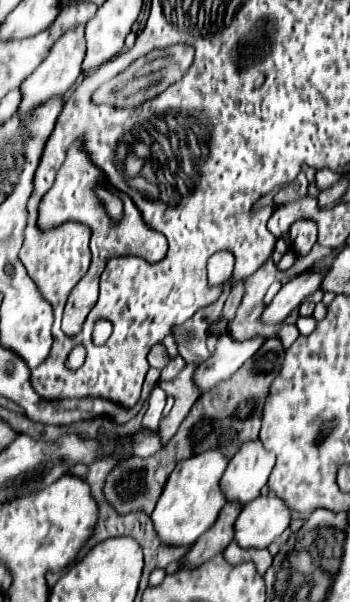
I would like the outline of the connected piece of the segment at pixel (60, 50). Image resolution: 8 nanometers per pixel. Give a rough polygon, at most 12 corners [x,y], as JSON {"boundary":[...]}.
{"boundary":[[73,27],[23,81],[19,111],[67,93],[81,75],[85,27]]}

